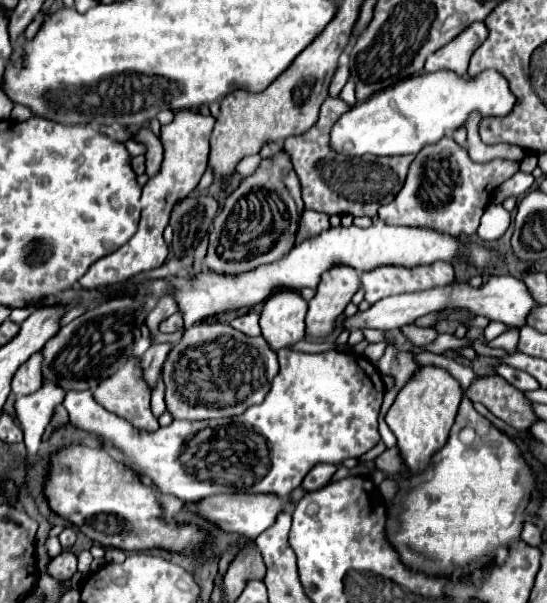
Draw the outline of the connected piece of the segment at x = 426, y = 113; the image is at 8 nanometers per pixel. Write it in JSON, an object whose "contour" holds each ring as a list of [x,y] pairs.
{"contour":[[[447,70],[419,74],[347,110],[331,128],[329,142],[335,152],[351,156],[417,154],[421,146],[437,142],[459,126],[465,126],[473,110],[479,110],[481,116],[507,116],[515,102],[517,98],[511,94],[507,80],[495,70],[487,70],[473,80]]]}

